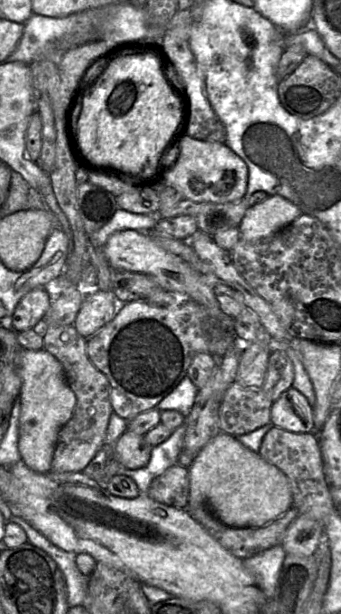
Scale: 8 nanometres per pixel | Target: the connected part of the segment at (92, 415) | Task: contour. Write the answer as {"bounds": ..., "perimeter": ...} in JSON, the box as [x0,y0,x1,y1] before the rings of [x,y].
{"bounds":[42,325,113,473],"perimeter":[[[49,325],[42,332],[44,349],[51,353],[63,366],[66,381],[76,396],[76,406],[66,424],[60,429],[50,471],[57,473],[82,472],[94,455],[103,447],[109,419],[113,413],[108,378],[91,362],[87,354],[88,339],[78,333],[74,325]]]}

